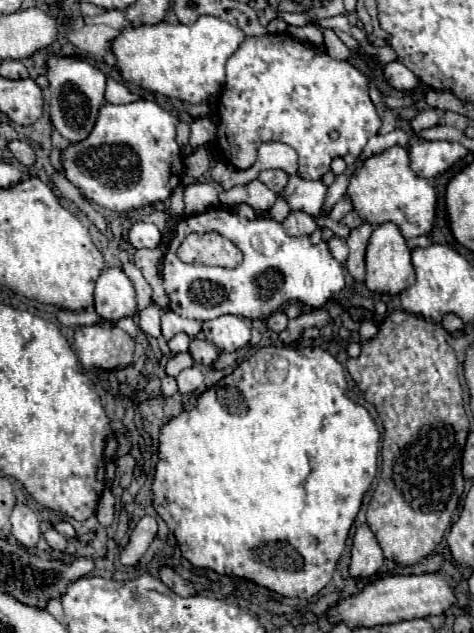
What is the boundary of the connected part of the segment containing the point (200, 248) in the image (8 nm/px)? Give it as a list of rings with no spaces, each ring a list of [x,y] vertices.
[[[217,232],[189,234],[187,240],[179,246],[177,254],[183,262],[215,264],[221,268],[235,268],[243,260],[241,250]]]

